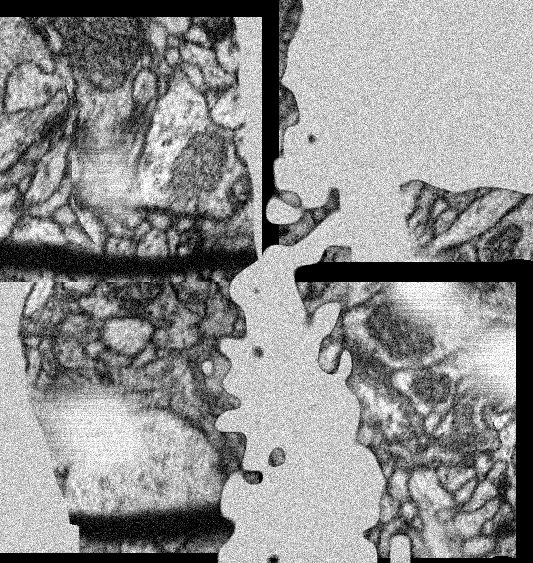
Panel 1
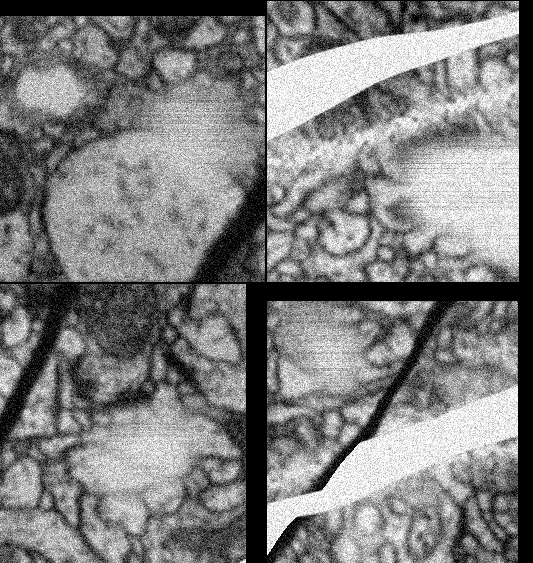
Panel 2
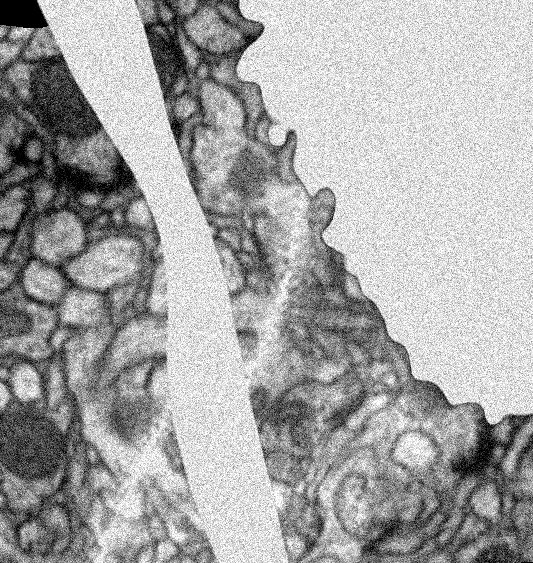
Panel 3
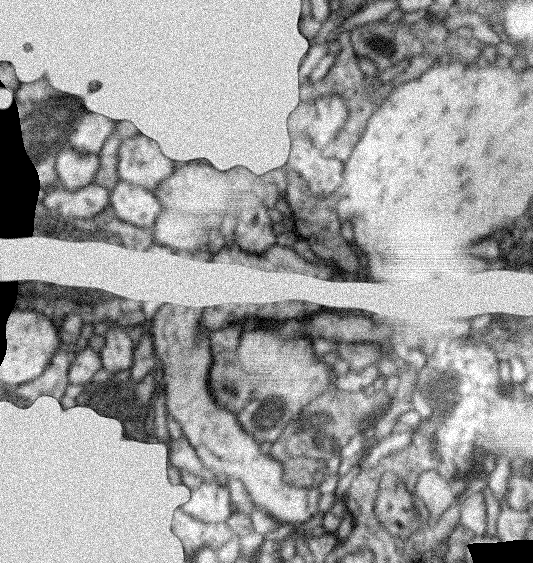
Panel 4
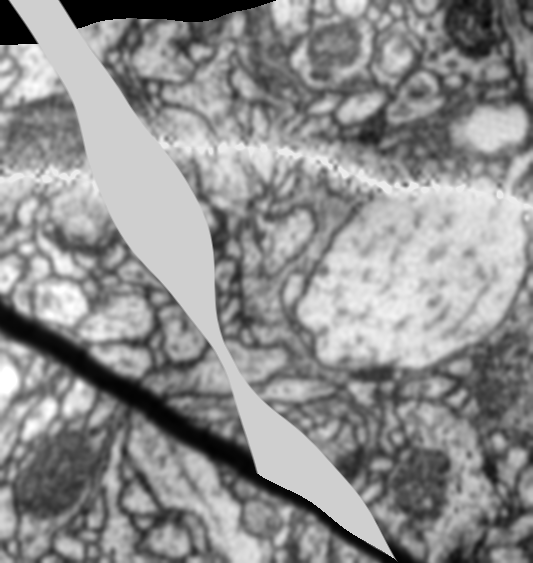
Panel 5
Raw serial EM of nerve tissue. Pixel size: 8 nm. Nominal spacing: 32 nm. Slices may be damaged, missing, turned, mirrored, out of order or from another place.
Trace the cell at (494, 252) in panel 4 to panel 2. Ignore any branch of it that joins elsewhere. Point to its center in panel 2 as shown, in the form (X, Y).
(349, 314)

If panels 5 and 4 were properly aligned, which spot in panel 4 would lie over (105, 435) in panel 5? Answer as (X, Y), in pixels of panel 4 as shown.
(148, 390)

